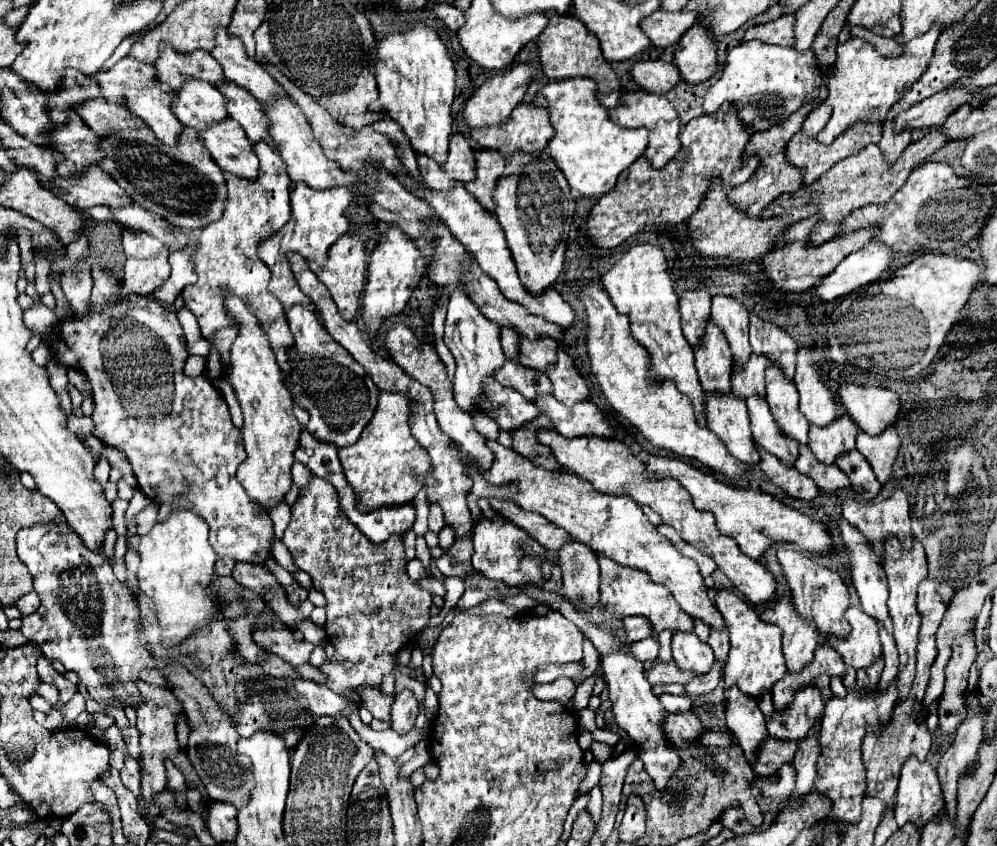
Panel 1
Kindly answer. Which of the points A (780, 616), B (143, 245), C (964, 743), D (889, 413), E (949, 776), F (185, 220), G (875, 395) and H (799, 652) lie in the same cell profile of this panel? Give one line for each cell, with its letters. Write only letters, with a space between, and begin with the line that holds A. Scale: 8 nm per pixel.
A H
B
C E
D G
F

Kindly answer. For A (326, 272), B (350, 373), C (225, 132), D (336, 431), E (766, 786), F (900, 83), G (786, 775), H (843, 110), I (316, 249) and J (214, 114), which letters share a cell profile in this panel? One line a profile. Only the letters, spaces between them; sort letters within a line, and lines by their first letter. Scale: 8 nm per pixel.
A
B D
C
E G
F H
I
J

